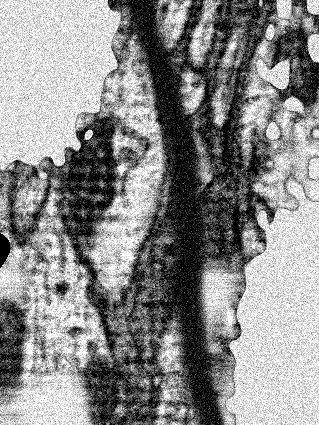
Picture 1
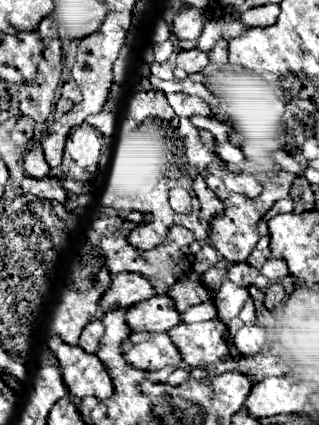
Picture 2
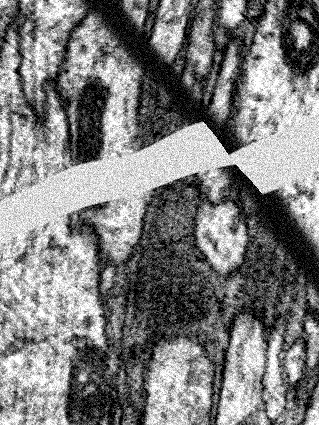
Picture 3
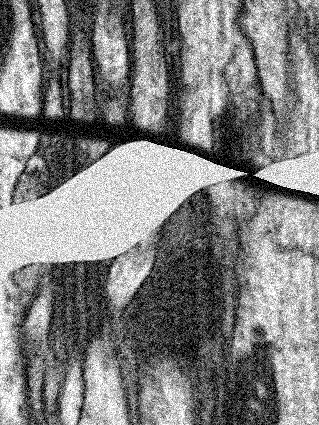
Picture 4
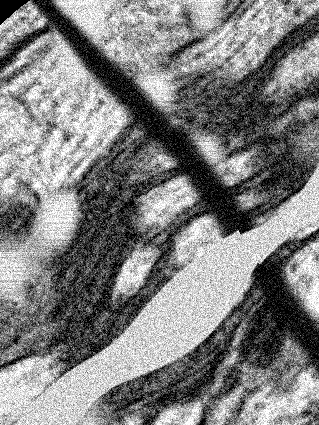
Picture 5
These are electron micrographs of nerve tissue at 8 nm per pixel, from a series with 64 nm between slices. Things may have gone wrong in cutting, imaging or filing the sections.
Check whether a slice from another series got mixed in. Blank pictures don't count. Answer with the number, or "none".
2

